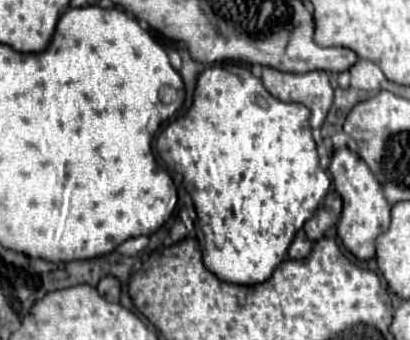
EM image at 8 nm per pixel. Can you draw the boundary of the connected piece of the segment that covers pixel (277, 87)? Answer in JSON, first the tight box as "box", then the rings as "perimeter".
{"box":[261,68,333,128],"perimeter":[[[263,68],[261,74],[267,92],[283,102],[299,102],[311,110],[311,128],[319,128],[333,104],[333,88],[323,70],[305,74]]]}

